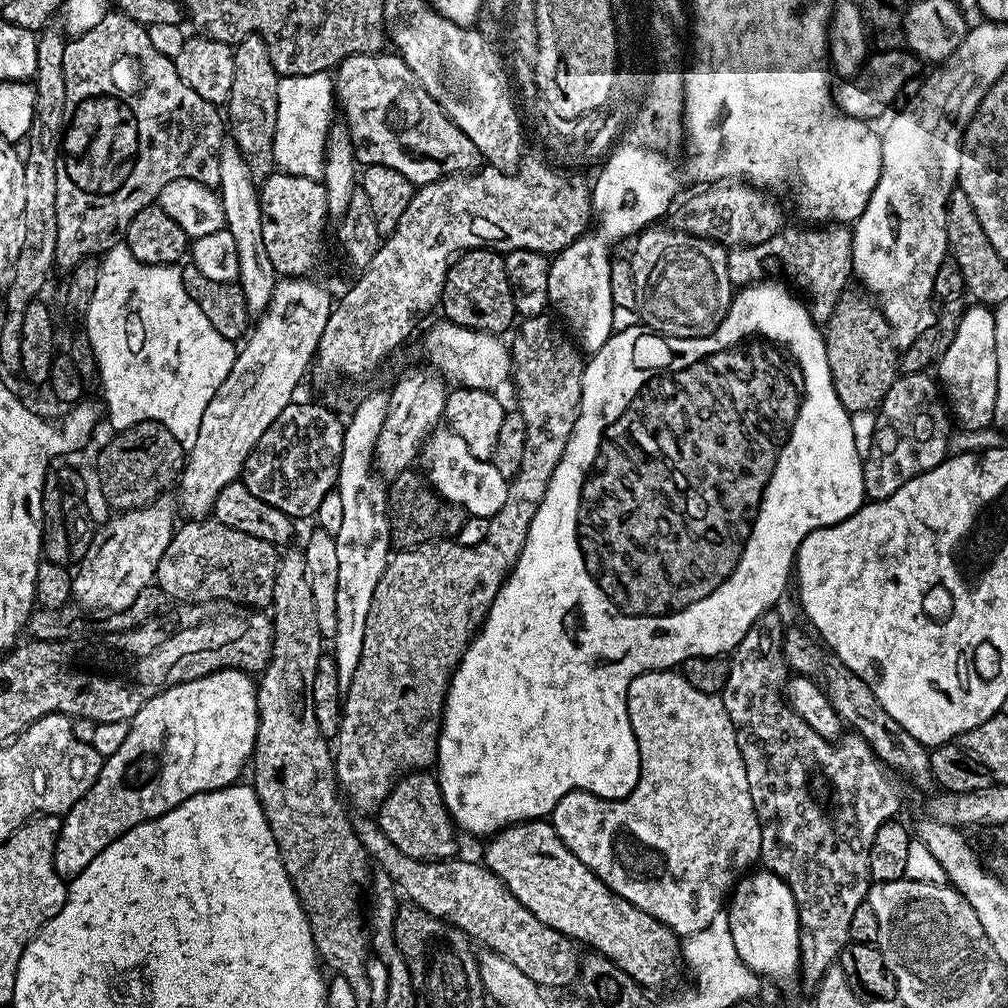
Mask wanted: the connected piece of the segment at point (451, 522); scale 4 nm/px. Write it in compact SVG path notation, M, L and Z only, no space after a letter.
M409 470L398 474L387 485L388 521L392 527L392 539L404 548L416 548L430 540L451 540L459 537L466 519L462 506L451 504L438 495L428 483L423 471Z

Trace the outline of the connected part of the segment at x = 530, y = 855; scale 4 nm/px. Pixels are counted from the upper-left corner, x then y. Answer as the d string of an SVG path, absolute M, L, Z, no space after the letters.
M547 819L525 820L523 824L512 824L509 828L502 828L487 841L484 848L482 863L538 918L538 922L546 922L563 936L581 945L589 944L593 953L614 962L634 982L645 990L660 988L667 980L672 980L682 968L682 944L675 932L658 922L646 910L638 910L626 898L614 894L608 887L580 861L571 850L558 838L554 826Z

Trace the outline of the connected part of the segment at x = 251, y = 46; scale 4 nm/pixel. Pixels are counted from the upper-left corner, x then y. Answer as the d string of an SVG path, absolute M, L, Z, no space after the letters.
M258 35L242 38L234 46L234 86L226 105L226 120L230 125L230 139L238 146L252 179L263 182L277 171L274 158L274 134L278 126L278 86L280 75L270 62L270 50Z

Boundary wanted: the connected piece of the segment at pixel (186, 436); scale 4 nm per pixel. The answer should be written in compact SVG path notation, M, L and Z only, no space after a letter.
M123 242L116 244L109 252L103 253L100 260L98 286L94 289L94 298L90 298L90 310L86 313L87 320L86 331L90 338L90 344L93 346L94 358L97 359L101 376L102 404L106 409L106 420L108 418L109 422L113 424L113 429L129 428L138 422L151 420L152 423L160 424L166 430L170 430L170 434L174 434L174 438L178 438L178 442L183 448L186 450L192 448L194 438L198 438L198 425L202 422L202 413L205 412L206 405L210 403L210 398L214 398L218 386L222 386L222 382L226 382L226 374L230 374L230 366L234 366L238 348L233 341L222 338L222 334L218 334L218 330L214 330L214 326L210 326L210 321L206 319L206 314L202 314L198 302L194 302L194 298L190 298L190 294L186 294L186 286L180 277L180 268L171 264L143 264L138 262L138 258L134 258L134 254L130 254L130 250Z

